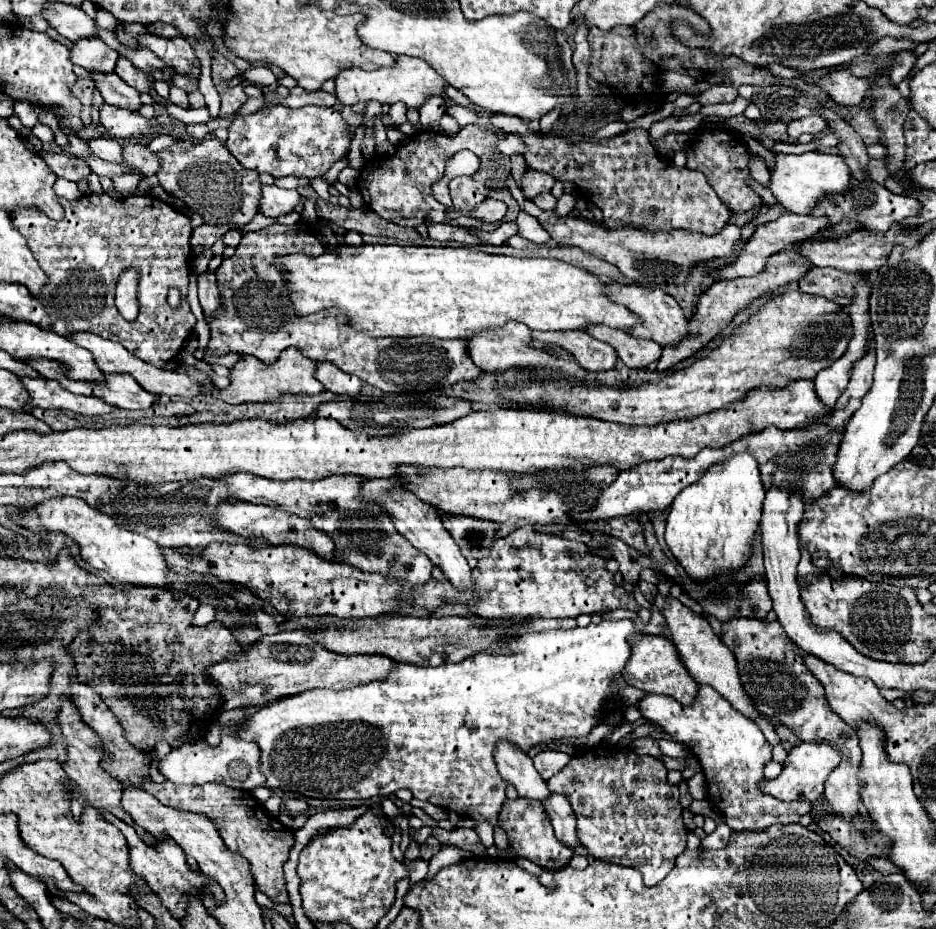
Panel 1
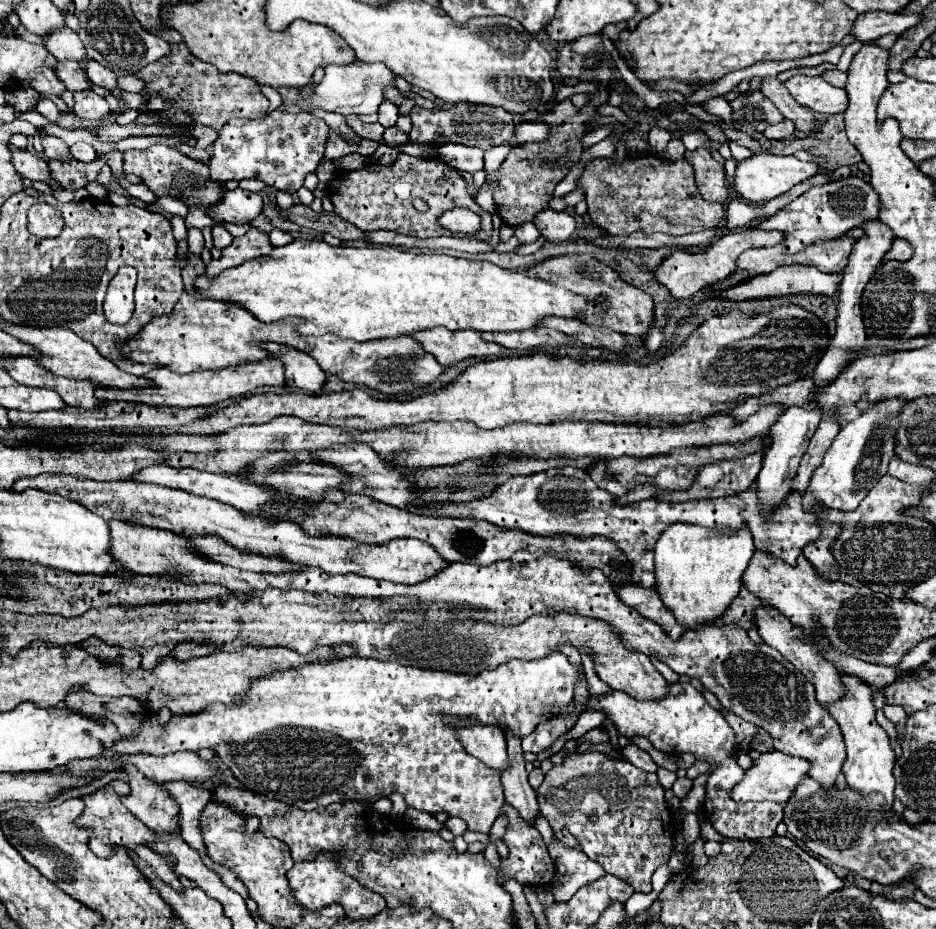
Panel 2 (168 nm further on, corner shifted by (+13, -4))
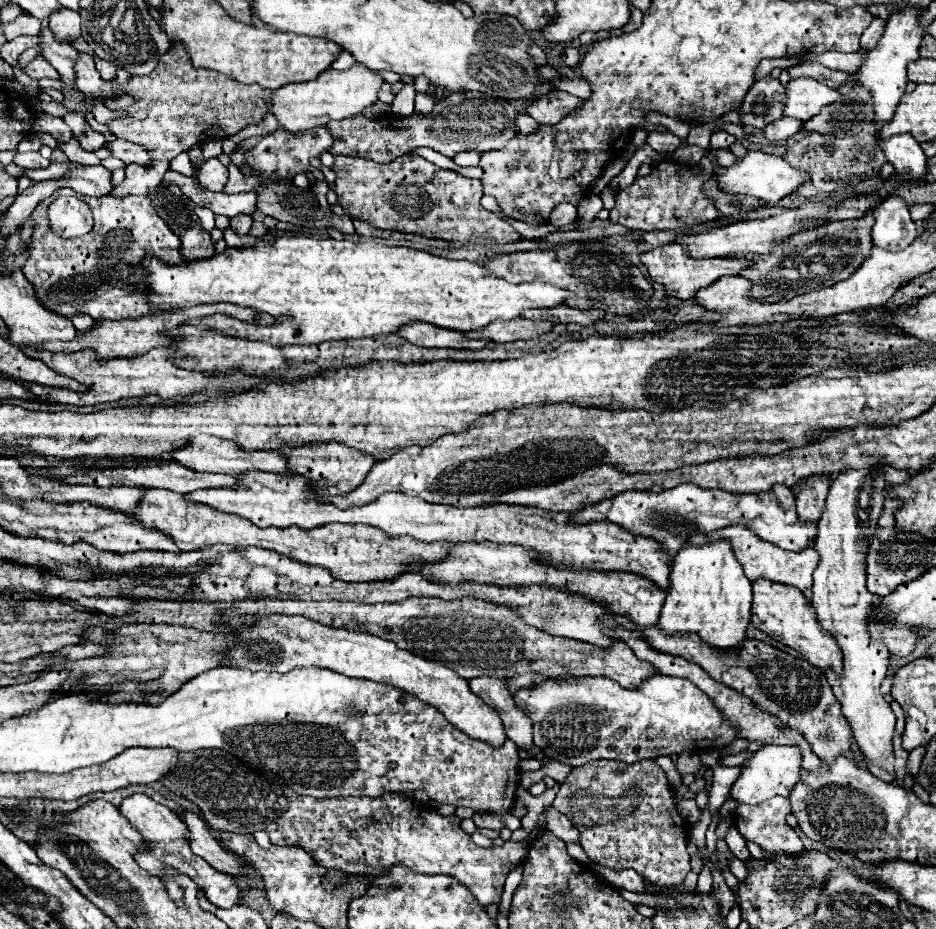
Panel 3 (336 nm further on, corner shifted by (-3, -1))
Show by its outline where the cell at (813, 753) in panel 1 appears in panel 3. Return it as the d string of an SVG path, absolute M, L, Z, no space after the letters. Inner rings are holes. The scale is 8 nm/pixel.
M762 745L756 753L752 753L752 757L748 761L744 761L740 765L742 771L730 789L730 799L756 805L774 795L788 797L794 783L798 783L798 779L800 779L800 759L802 759L802 755L800 755L800 749L796 749L796 747Z

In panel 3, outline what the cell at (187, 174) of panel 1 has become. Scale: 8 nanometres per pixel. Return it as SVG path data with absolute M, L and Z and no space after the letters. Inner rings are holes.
M114 139L114 141L106 141L104 145L114 157L122 159L126 165L130 163L136 163L136 165L146 165L146 163L152 163L150 157L148 157L148 151L136 143L128 143L124 139Z

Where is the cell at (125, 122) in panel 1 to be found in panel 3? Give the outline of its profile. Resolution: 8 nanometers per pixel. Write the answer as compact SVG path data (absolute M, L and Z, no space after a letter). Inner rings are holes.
M80 53L78 61L76 61L76 87L88 95L90 99L102 99L102 91L98 89L100 85L104 85L102 77L96 73L94 67L94 59L90 53Z

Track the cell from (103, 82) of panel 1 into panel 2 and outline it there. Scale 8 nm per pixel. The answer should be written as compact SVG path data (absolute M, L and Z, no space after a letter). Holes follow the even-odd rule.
M66 60L66 62L58 62L56 66L56 76L66 84L68 90L72 92L86 92L92 88L92 80L88 80L86 72L80 68L78 62Z

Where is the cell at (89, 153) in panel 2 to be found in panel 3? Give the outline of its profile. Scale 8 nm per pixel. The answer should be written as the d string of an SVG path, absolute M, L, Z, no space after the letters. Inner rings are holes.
M84 127L82 135L80 135L80 145L86 149L86 151L96 151L100 147L104 147L106 139L104 135L100 135L98 131L94 131L92 127Z

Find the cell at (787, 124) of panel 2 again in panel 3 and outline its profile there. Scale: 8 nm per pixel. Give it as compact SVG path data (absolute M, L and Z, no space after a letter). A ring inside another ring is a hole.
M780 117L778 121L766 125L762 129L762 133L768 143L778 143L778 141L784 141L784 139L792 137L794 133L798 133L800 127L802 127L802 121L792 119L792 117Z

